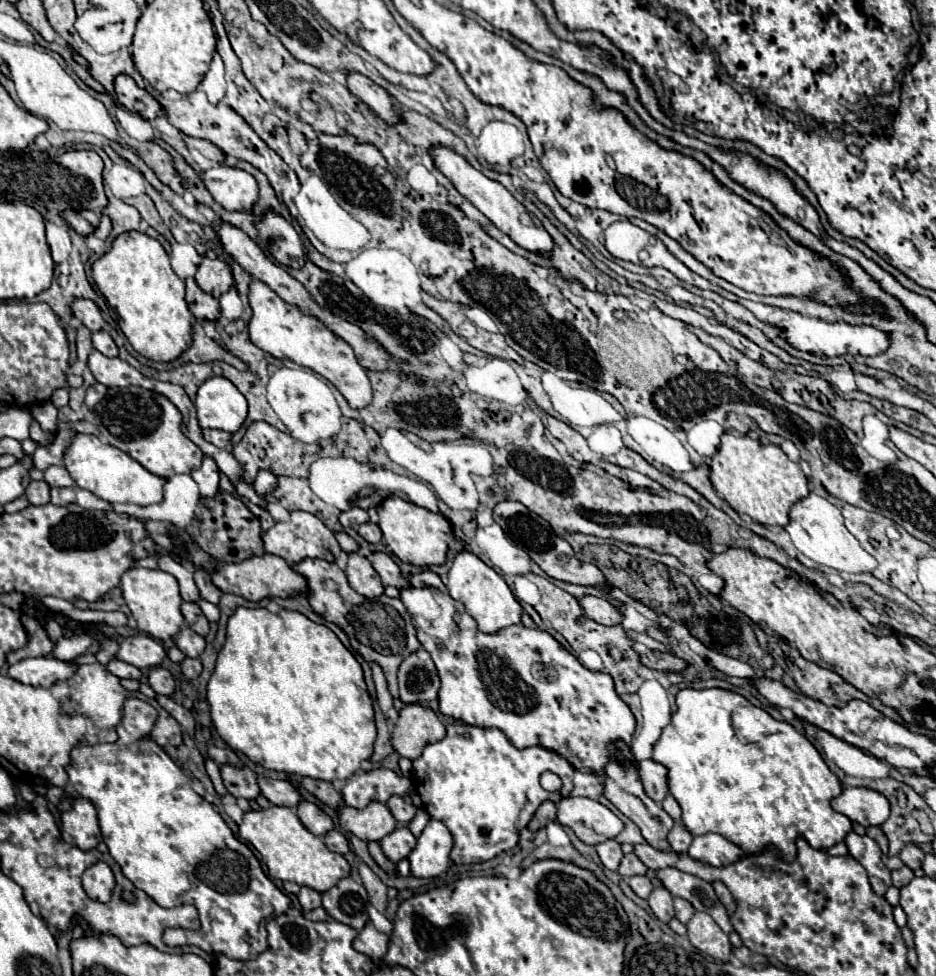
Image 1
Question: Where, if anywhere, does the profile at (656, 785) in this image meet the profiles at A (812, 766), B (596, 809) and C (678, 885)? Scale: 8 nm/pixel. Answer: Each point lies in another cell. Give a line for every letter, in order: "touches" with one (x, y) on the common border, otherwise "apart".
A: touches (667, 771)
B: apart
C: apart

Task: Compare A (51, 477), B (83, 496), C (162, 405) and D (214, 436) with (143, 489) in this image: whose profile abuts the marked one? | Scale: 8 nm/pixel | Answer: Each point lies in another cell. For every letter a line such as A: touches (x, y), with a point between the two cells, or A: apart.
A: touches (69, 473)
B: touches (95, 495)
C: touches (132, 457)
D: apart

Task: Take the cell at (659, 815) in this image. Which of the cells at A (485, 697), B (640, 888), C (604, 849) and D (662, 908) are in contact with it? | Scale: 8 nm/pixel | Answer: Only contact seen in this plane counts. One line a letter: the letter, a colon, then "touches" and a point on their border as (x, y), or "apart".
A: touches (607, 751)
B: apart
C: apart
D: apart

